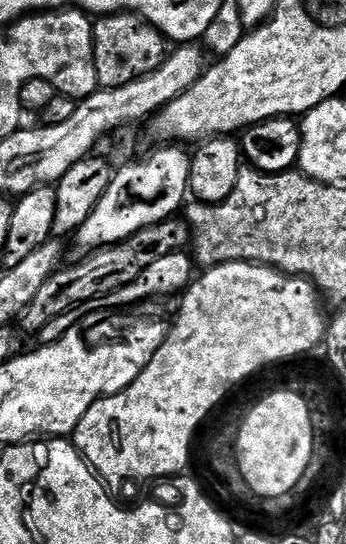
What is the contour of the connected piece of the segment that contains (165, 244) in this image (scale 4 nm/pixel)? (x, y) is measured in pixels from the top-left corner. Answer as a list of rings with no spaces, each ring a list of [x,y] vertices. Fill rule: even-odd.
[[[173,218],[154,226],[146,226],[146,230],[138,230],[138,234],[117,244],[111,244],[109,248],[91,252],[89,256],[77,259],[77,264],[72,264],[69,268],[57,268],[46,282],[46,286],[38,290],[34,302],[30,302],[30,306],[20,315],[18,327],[21,333],[38,334],[46,326],[50,326],[54,318],[62,318],[62,314],[83,304],[95,305],[103,296],[122,290],[122,286],[130,286],[130,282],[134,282],[138,274],[142,274],[142,270],[149,268],[153,262],[166,258],[166,254],[187,249],[189,244],[190,229],[187,223],[183,219]]]

